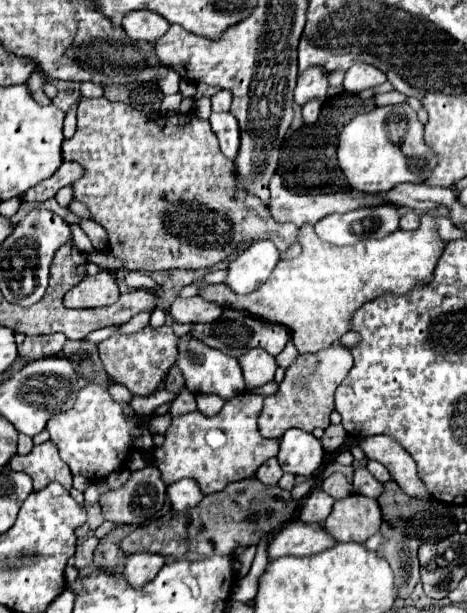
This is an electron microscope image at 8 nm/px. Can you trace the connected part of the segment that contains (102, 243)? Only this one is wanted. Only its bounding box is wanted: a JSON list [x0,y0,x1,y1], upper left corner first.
[81,218,107,250]

